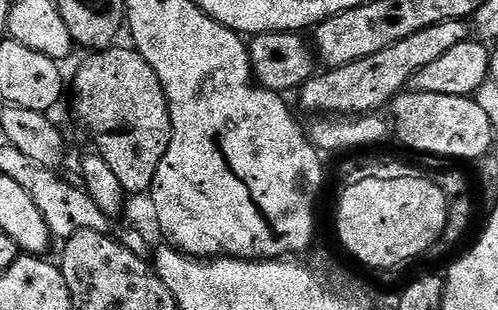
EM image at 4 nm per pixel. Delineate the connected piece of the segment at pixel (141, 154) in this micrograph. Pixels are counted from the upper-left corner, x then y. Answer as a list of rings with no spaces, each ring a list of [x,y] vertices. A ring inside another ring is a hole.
[[[112,46],[106,50],[96,51],[79,69],[75,72],[75,116],[81,123],[87,127],[87,132],[91,135],[91,140],[95,143],[94,151],[106,162],[109,170],[113,170],[113,174],[117,176],[117,182],[123,187],[124,193],[131,192],[146,193],[150,189],[157,166],[161,162],[161,158],[167,149],[167,142],[171,135],[171,115],[167,109],[167,99],[161,90],[161,86],[157,82],[157,74],[153,74],[153,70],[149,66],[149,62],[145,62],[145,58],[141,58],[134,47],[126,46],[127,48],[119,48],[120,46]]]

